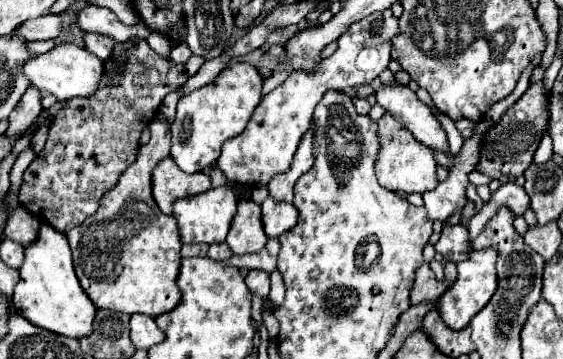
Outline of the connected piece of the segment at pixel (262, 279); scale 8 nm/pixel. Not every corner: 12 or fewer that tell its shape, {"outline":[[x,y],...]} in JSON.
{"outline":[[250,270],[246,286],[252,294],[266,298],[270,276]]}

